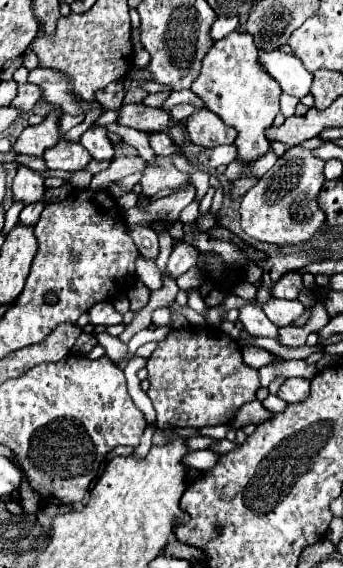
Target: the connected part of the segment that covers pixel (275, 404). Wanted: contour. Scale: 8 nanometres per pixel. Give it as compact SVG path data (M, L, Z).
M269 395L265 401L261 401L261 405L271 413L281 413L287 407L287 403L283 399L279 399L277 395Z

